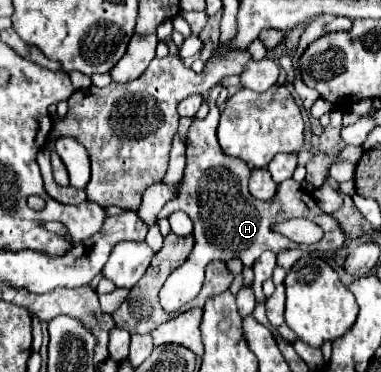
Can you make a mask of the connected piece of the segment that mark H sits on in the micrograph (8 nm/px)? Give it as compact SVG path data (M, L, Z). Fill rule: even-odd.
M220 82L213 87L209 94L209 114L205 120L195 120L189 128L187 134L187 166L185 166L185 176L183 176L183 184L177 190L177 196L173 200L169 200L163 210L159 212L159 218L167 218L171 212L181 210L185 212L191 220L193 220L193 240L195 246L191 250L191 256L187 258L185 264L181 264L163 284L161 292L159 292L159 302L161 308L167 314L175 314L179 312L179 308L191 300L197 298L201 286L203 286L203 270L209 262L213 260L231 260L231 258L239 258L243 262L243 266L253 266L253 262L265 252L265 250L273 250L273 252L281 252L287 248L299 248L305 252L335 252L343 246L345 236L337 224L335 218L331 218L329 214L325 214L315 198L293 178L285 180L283 184L279 184L279 194L269 200L257 200L249 194L247 182L249 182L249 168L247 164L243 164L243 160L235 160L227 154L223 154L223 150L219 148L217 142L217 122L219 122L219 108L215 104L217 98L223 88ZM289 218L307 218L315 224L319 224L323 228L323 238L313 244L313 246L305 246L305 244L297 244L291 242L289 238L285 238L283 234L279 234L273 226L277 222L289 220Z

